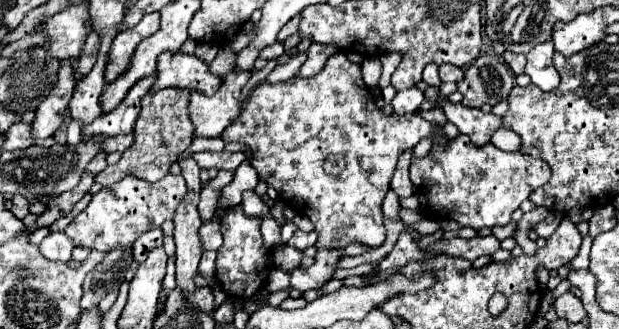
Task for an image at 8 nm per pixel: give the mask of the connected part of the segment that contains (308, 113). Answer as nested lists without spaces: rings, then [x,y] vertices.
[[[337,52],[331,56],[331,70],[321,70],[317,78],[291,78],[279,84],[263,82],[261,86],[257,86],[251,98],[245,102],[237,122],[233,122],[221,134],[221,138],[225,142],[241,142],[249,146],[253,154],[251,166],[259,172],[259,176],[279,192],[279,198],[285,202],[287,208],[295,210],[295,214],[307,216],[313,222],[319,234],[317,248],[321,252],[317,264],[315,268],[297,268],[291,272],[291,288],[307,292],[313,288],[321,288],[325,286],[325,282],[331,280],[331,274],[335,270],[335,256],[339,254],[327,252],[329,248],[341,248],[355,240],[373,248],[385,242],[381,202],[389,192],[389,182],[393,178],[397,160],[419,140],[435,140],[435,132],[439,132],[437,142],[447,144],[449,138],[443,128],[427,122],[417,112],[405,116],[387,116],[381,108],[377,108],[361,78],[359,64],[353,64],[343,52]]]

